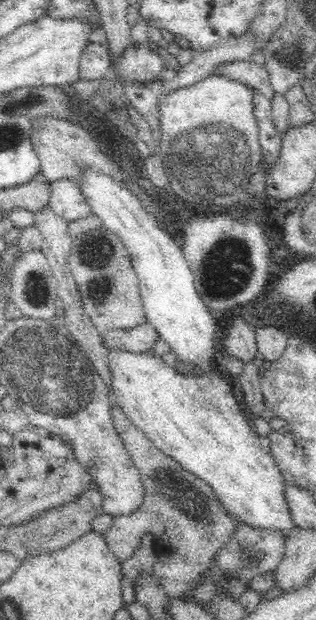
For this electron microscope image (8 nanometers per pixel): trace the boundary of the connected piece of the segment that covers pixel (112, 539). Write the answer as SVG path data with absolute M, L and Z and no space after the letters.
M115 397L110 398L110 403L111 422L139 471L145 494L136 511L114 517L111 528L103 533L106 544L122 562L135 553L141 537L151 533L158 548L158 557L152 568L155 579L169 595L190 595L240 522L234 514L225 512L218 495L204 480L161 452L116 406Z

